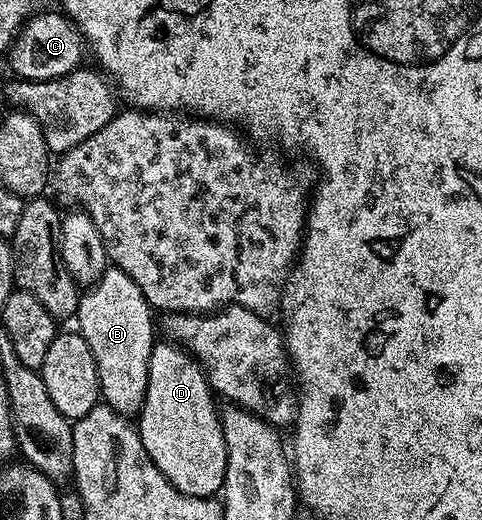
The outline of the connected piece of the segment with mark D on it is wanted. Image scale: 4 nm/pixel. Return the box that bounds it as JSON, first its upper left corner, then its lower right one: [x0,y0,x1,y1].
[137,342,227,497]

